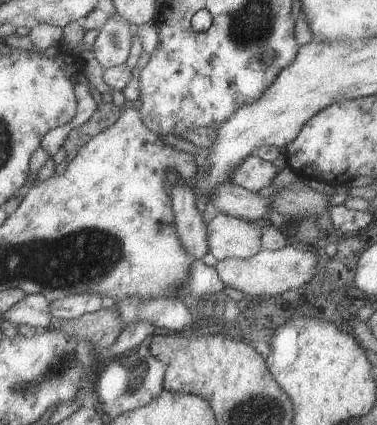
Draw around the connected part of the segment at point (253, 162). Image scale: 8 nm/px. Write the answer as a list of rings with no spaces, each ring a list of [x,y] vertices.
[[[258,156],[247,157],[231,175],[231,182],[251,192],[269,187],[279,173],[272,161],[261,160]]]

